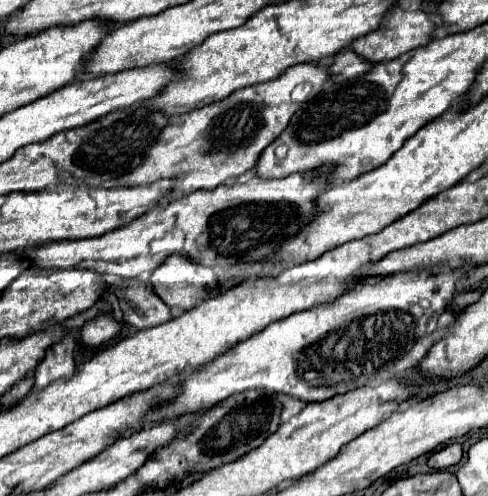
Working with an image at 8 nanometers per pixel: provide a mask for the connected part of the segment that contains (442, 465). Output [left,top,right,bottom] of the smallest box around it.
[429,443,463,471]

